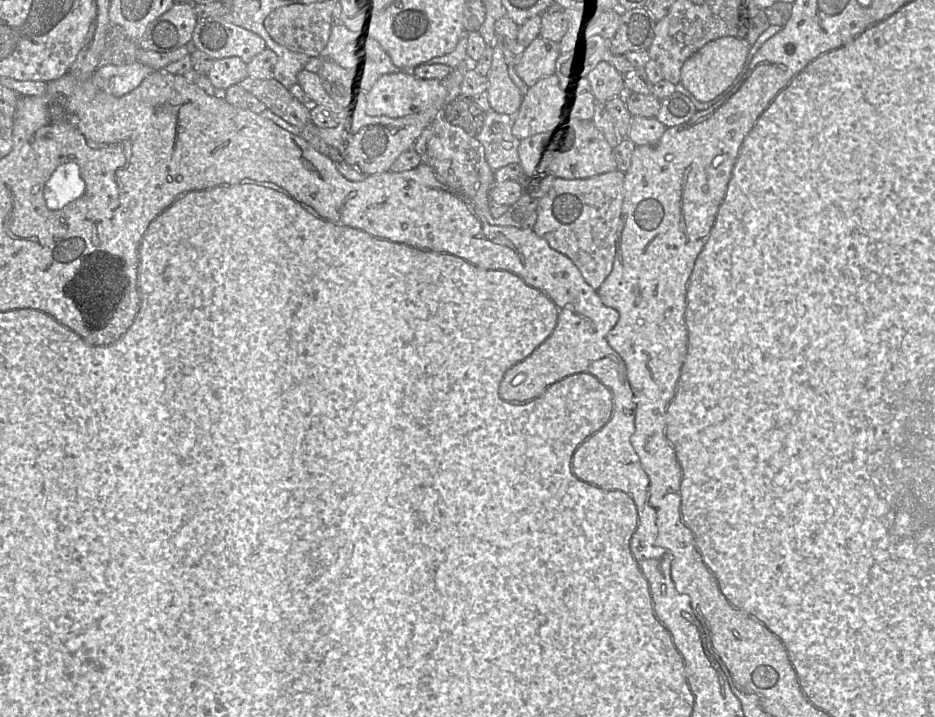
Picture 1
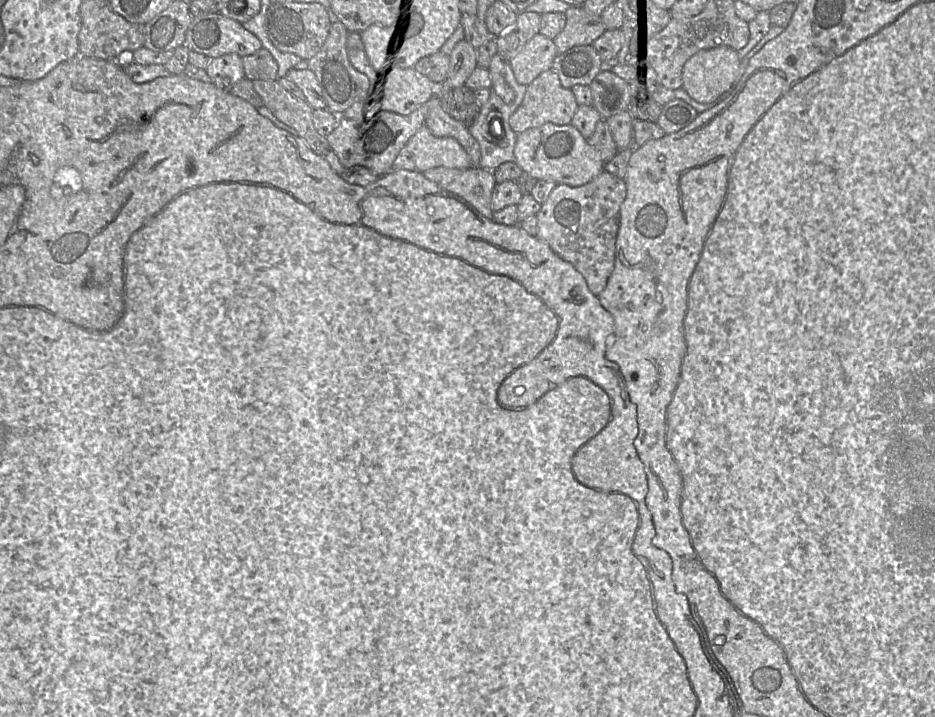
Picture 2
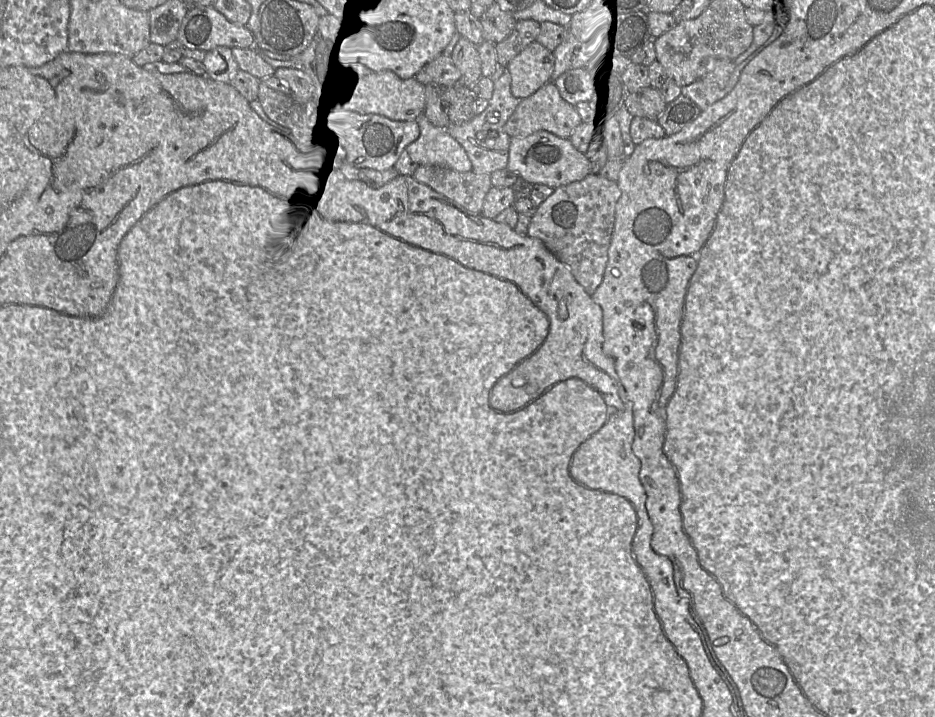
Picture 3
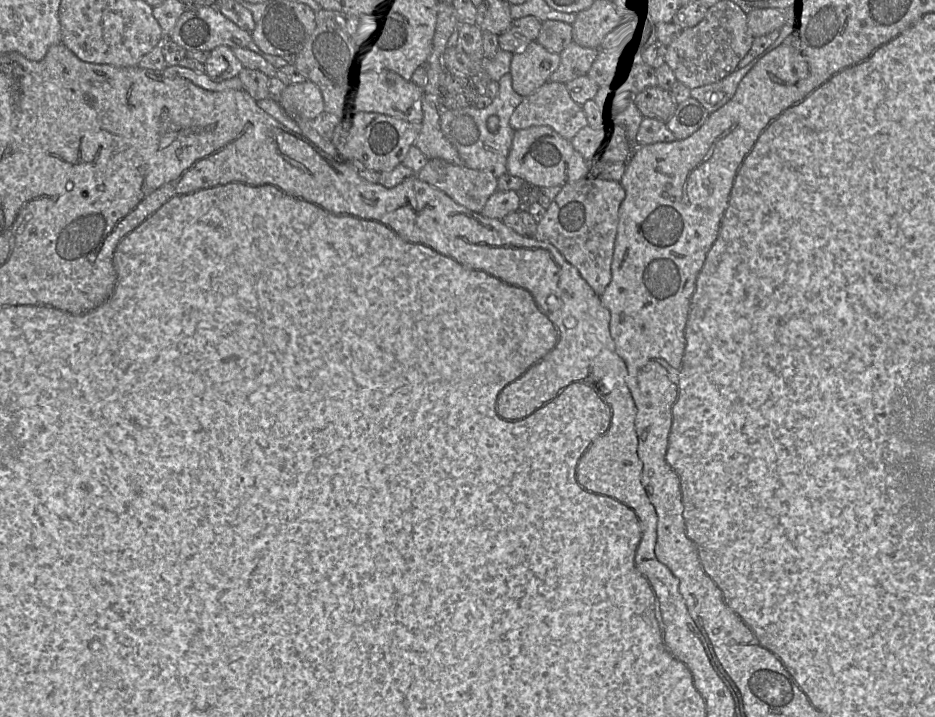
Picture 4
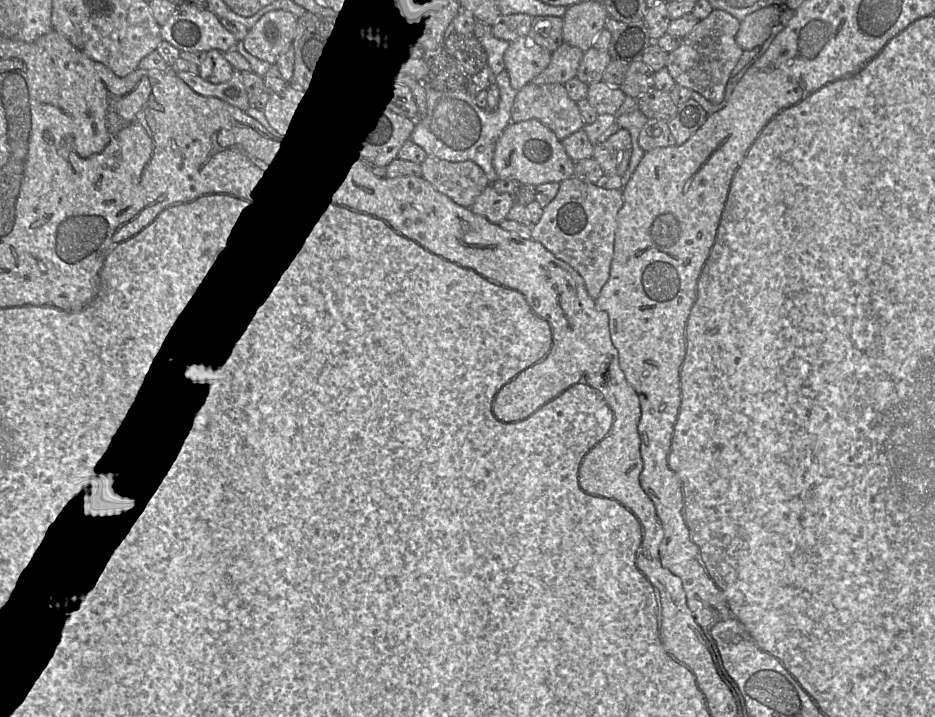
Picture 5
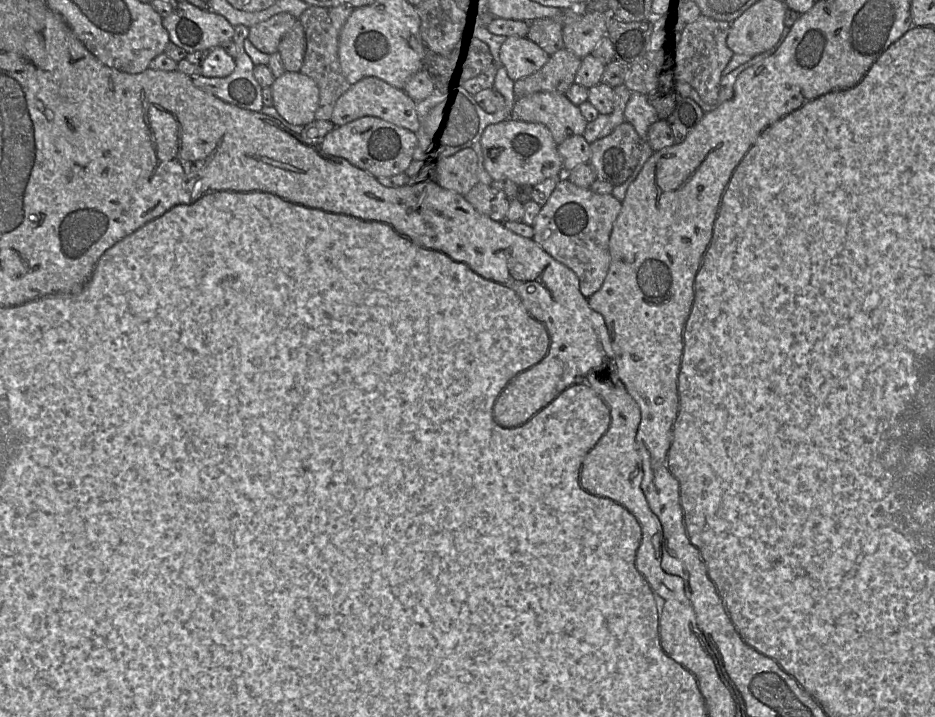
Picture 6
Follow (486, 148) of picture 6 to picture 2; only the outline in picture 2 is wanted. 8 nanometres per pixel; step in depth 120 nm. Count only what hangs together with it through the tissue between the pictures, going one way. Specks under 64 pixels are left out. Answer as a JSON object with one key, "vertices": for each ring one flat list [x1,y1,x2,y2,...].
{"vertices":[[545,124,517,137,515,162,523,173,537,181,578,187,592,181,605,170,600,152,573,125]]}

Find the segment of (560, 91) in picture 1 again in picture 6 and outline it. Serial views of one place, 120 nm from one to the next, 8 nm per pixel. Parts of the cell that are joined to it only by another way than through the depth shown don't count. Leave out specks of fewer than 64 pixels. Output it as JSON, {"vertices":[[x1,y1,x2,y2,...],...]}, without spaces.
{"vertices":[[538,92,517,98,511,111,510,119,540,123,548,128,557,145,574,135,583,135,588,122,565,94]]}

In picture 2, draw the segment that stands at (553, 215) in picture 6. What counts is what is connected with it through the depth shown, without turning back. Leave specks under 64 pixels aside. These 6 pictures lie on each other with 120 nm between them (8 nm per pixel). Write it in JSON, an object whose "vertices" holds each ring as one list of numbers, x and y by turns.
{"vertices":[[604,170,582,186,556,185,537,214,537,237,570,262,583,275,588,288,596,296,605,289,614,270,620,208,625,197,625,179]]}

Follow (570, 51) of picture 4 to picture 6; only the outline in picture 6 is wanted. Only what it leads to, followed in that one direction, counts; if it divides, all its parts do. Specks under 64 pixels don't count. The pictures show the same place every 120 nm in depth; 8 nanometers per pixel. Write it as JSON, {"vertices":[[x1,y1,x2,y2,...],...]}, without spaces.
{"vertices":[[565,48,558,50,534,74,515,81,516,98,538,92,565,94,574,83,581,59]]}

